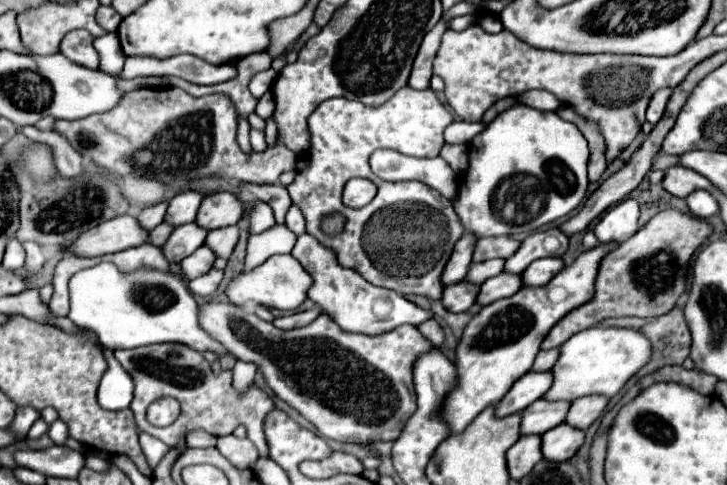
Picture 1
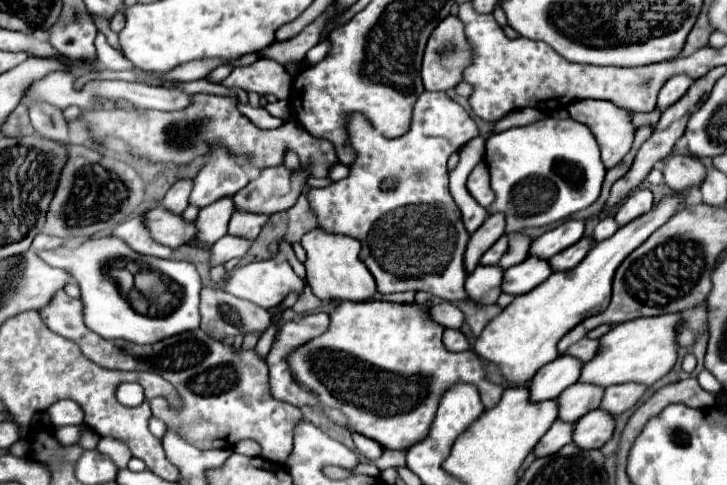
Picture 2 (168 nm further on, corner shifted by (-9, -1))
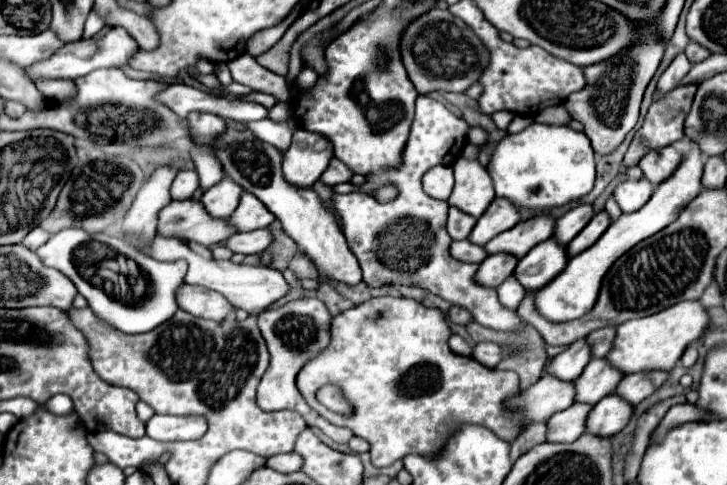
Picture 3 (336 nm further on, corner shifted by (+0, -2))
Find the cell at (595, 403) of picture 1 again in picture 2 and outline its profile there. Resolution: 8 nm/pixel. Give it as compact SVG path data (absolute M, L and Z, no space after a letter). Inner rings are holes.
M627 382L627 384L619 384L619 386L609 386L605 390L603 402L601 402L601 410L617 416L629 408L633 408L639 398L645 394L647 386L639 386L637 382Z

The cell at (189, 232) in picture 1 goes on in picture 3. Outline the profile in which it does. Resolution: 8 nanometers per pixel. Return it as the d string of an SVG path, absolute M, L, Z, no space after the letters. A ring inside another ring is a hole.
M224 179L202 195L202 205L210 217L228 219L234 213L234 207L238 207L240 195L242 187L232 179Z

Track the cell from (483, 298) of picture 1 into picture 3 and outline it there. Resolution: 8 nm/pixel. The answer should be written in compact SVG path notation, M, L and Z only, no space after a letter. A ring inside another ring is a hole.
M546 239L518 261L514 277L526 291L536 291L538 287L544 287L550 279L554 279L554 275L562 271L566 261L568 257L564 245L554 243L554 239Z

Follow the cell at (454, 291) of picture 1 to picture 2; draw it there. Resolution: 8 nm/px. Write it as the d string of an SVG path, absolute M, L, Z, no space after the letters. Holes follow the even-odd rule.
M477 266L465 282L469 298L477 304L495 304L501 294L503 268L499 266Z

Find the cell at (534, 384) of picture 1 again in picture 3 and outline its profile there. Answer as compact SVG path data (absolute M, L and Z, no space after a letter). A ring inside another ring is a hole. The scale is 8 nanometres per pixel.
M574 341L566 351L558 353L550 359L546 365L546 373L554 375L560 381L574 381L590 361L590 349L586 347L586 341Z

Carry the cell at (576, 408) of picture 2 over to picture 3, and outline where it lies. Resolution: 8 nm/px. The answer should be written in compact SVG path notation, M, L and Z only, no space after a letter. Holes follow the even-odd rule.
M592 359L574 381L574 403L596 405L600 399L612 393L618 379L622 379L622 375L618 375L618 371L610 371L604 359Z

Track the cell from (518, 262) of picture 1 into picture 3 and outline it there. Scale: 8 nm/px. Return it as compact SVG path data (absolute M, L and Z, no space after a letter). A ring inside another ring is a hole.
M578 205L578 207L574 207L572 211L568 211L564 217L560 217L556 221L552 237L558 241L558 245L570 243L584 229L584 225L592 219L592 215L594 215L592 205Z

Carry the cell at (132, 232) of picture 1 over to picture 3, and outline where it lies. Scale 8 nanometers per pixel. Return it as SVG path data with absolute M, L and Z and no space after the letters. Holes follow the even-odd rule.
M190 199L172 201L158 213L158 235L162 237L176 237L208 247L222 243L234 233L226 227L226 219L210 219L202 203Z

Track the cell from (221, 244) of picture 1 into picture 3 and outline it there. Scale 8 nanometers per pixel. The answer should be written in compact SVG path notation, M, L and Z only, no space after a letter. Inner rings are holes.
M244 193L234 215L230 215L228 225L232 229L244 233L244 231L256 231L256 229L268 227L272 221L274 221L274 215L270 215L270 211L266 211L262 201L254 199L254 195L250 195L250 193Z

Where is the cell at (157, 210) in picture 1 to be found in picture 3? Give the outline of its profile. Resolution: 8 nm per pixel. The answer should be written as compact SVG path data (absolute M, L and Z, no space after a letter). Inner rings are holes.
M178 171L172 187L170 187L170 195L172 199L190 199L192 193L198 189L198 175L196 171Z

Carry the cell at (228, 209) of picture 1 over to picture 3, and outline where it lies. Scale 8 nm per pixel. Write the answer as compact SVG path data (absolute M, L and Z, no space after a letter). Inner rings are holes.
M306 129L294 131L294 141L282 159L284 179L296 187L312 187L332 157L332 145L324 139L322 149L318 149L318 141L322 135L310 133Z

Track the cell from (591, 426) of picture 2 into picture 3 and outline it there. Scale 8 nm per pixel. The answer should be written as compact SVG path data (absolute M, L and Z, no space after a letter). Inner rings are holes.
M608 395L598 401L586 417L586 433L592 433L596 437L612 437L628 423L630 415L630 405L626 405L616 395Z

